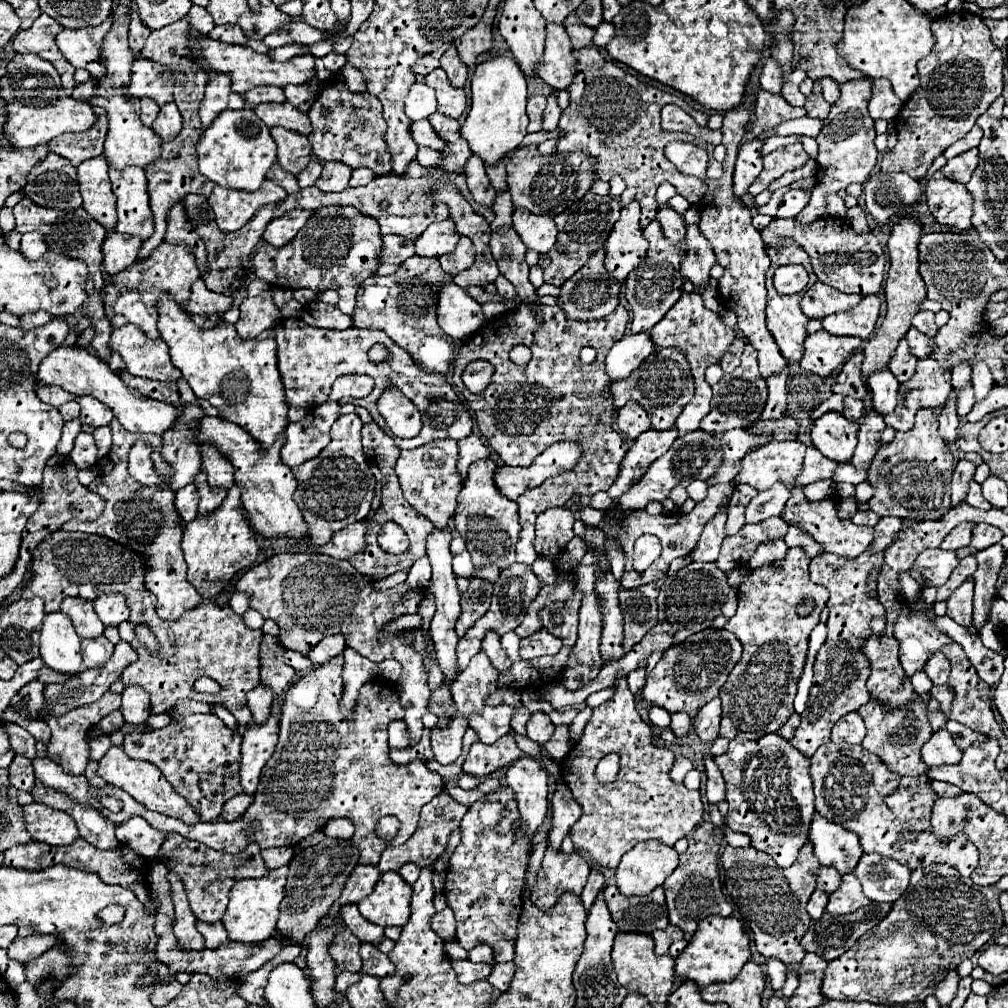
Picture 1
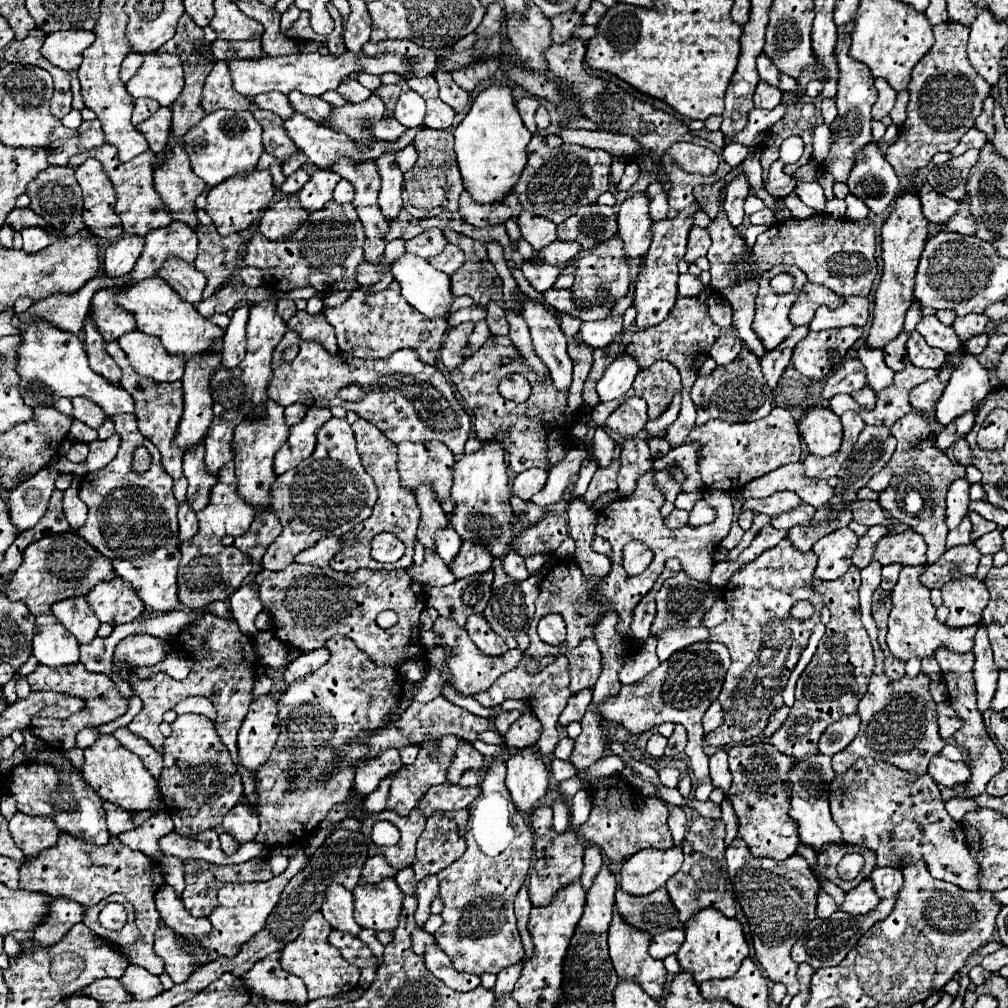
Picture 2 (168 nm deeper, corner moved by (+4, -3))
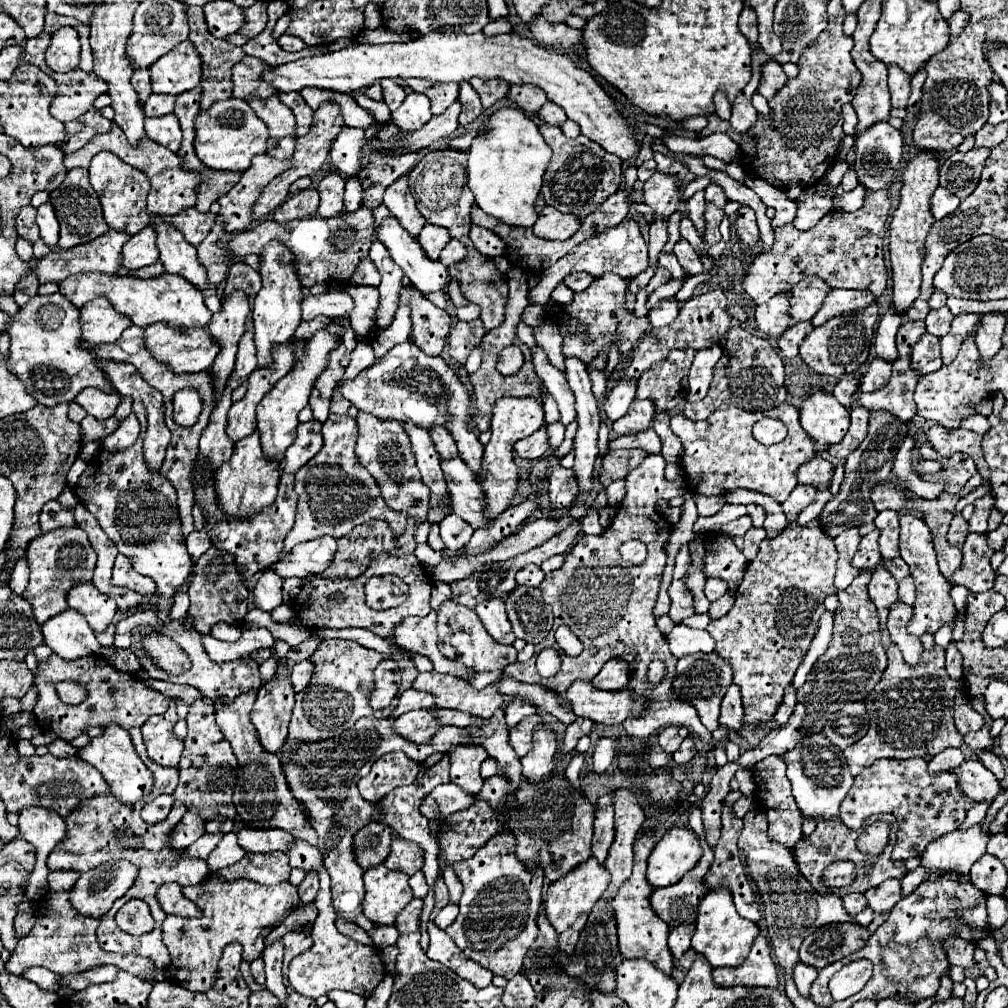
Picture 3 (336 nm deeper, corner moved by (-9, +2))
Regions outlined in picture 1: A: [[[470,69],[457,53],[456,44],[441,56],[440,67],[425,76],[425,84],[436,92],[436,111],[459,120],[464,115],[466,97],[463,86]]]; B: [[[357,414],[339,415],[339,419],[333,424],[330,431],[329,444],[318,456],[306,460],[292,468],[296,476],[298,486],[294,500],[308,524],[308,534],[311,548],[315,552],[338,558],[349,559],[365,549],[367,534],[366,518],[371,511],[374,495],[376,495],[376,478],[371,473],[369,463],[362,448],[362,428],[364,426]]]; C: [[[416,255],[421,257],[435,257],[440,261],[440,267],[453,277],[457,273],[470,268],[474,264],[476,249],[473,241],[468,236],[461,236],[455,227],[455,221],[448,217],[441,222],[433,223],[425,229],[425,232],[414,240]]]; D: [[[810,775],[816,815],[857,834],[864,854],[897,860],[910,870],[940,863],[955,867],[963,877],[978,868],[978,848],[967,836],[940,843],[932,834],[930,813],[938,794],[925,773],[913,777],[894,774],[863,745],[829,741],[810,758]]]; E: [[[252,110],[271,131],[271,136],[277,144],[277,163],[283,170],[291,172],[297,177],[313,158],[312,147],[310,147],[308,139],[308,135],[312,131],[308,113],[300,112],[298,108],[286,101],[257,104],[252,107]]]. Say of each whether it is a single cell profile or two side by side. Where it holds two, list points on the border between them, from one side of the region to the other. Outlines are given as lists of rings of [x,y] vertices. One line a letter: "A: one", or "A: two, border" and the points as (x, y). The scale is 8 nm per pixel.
A: two, border (440, 66), (452, 85), (462, 87)
B: two, border (365, 519), (349, 523), (338, 530), (323, 545), (313, 548)
C: two, border (461, 236), (454, 249), (443, 254), (438, 259)
D: one
E: two, border (269, 128), (279, 125), (288, 129), (295, 129), (307, 135)

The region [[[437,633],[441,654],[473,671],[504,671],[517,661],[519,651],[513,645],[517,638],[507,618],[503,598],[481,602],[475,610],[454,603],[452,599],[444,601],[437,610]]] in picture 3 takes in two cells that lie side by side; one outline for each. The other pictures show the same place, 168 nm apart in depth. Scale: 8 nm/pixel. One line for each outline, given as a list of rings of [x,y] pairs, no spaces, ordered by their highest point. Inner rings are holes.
[[[492,598],[481,602],[476,606],[475,612],[495,642],[513,645],[517,638],[507,618],[503,598]]]
[[[452,599],[444,601],[437,610],[438,649],[448,660],[456,661],[476,672],[504,671],[508,665],[516,663],[519,651],[514,645],[495,642],[488,634],[475,610],[454,603]]]

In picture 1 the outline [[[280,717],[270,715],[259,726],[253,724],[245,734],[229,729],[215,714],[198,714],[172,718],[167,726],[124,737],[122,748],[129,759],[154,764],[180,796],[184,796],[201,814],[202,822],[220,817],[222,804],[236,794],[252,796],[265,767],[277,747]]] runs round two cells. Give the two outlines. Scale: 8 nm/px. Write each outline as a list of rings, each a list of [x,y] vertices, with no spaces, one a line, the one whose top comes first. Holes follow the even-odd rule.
[[[198,714],[172,718],[167,726],[124,737],[122,748],[129,759],[154,764],[180,796],[184,796],[201,814],[202,822],[220,817],[222,804],[242,794],[239,777],[242,734],[229,729],[215,714]]]
[[[270,715],[264,724],[253,724],[242,735],[239,777],[242,793],[245,795],[254,795],[262,768],[275,752],[280,730],[279,720],[279,716]]]

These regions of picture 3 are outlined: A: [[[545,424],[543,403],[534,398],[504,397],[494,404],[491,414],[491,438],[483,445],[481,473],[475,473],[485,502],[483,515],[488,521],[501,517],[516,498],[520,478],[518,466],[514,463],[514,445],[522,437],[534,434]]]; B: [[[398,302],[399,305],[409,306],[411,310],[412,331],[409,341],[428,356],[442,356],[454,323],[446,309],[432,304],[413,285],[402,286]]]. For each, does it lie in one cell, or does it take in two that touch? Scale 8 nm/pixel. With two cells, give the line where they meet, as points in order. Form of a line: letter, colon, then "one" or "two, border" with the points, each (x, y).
A: one
B: one

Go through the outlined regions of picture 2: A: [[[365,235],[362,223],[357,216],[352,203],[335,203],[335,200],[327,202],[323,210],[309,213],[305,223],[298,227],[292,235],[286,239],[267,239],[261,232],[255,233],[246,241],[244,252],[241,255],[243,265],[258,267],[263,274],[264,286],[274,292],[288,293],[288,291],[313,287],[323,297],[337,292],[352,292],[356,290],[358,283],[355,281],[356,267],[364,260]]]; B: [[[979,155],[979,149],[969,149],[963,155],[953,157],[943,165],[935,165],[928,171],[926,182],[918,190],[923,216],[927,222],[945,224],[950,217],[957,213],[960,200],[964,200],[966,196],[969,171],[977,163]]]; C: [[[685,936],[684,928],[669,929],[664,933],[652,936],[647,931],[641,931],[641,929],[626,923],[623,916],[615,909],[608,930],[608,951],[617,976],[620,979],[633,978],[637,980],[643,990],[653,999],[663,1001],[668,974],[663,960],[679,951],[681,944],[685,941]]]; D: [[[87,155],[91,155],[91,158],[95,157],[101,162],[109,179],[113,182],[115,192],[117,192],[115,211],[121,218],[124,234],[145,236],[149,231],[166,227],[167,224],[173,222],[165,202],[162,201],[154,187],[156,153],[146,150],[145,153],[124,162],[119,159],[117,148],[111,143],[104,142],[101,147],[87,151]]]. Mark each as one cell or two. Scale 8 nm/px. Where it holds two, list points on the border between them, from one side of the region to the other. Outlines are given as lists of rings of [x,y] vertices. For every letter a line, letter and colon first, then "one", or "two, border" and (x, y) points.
A: one
B: two, border (926, 181), (936, 192), (958, 202)
C: two, border (652, 936), (647, 951), (654, 958), (662, 960)
D: one

